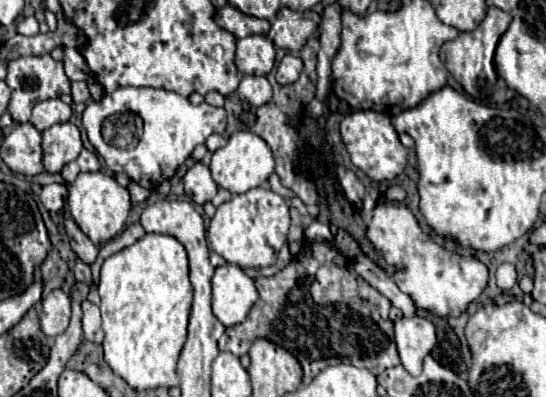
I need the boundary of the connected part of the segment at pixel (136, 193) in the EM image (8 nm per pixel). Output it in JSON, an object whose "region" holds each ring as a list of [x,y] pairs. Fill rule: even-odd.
{"region":[[[131,182],[127,188],[129,188],[129,194],[131,194],[131,200],[133,200],[133,202],[143,202],[143,200],[151,194],[147,188],[139,186],[137,182]]]}

